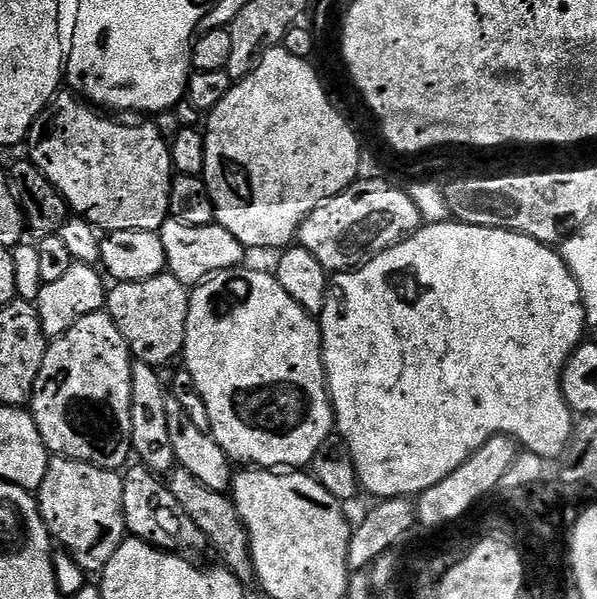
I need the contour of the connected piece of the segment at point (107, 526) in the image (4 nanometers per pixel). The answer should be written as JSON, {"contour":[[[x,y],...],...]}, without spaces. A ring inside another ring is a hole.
{"contour":[[[53,456],[47,466],[47,474],[35,493],[35,499],[50,537],[75,558],[77,565],[86,574],[101,573],[107,562],[111,562],[111,554],[115,554],[115,550],[119,550],[119,546],[127,538],[123,510],[123,476],[120,471],[100,468],[82,460],[68,460],[66,456]]]}

